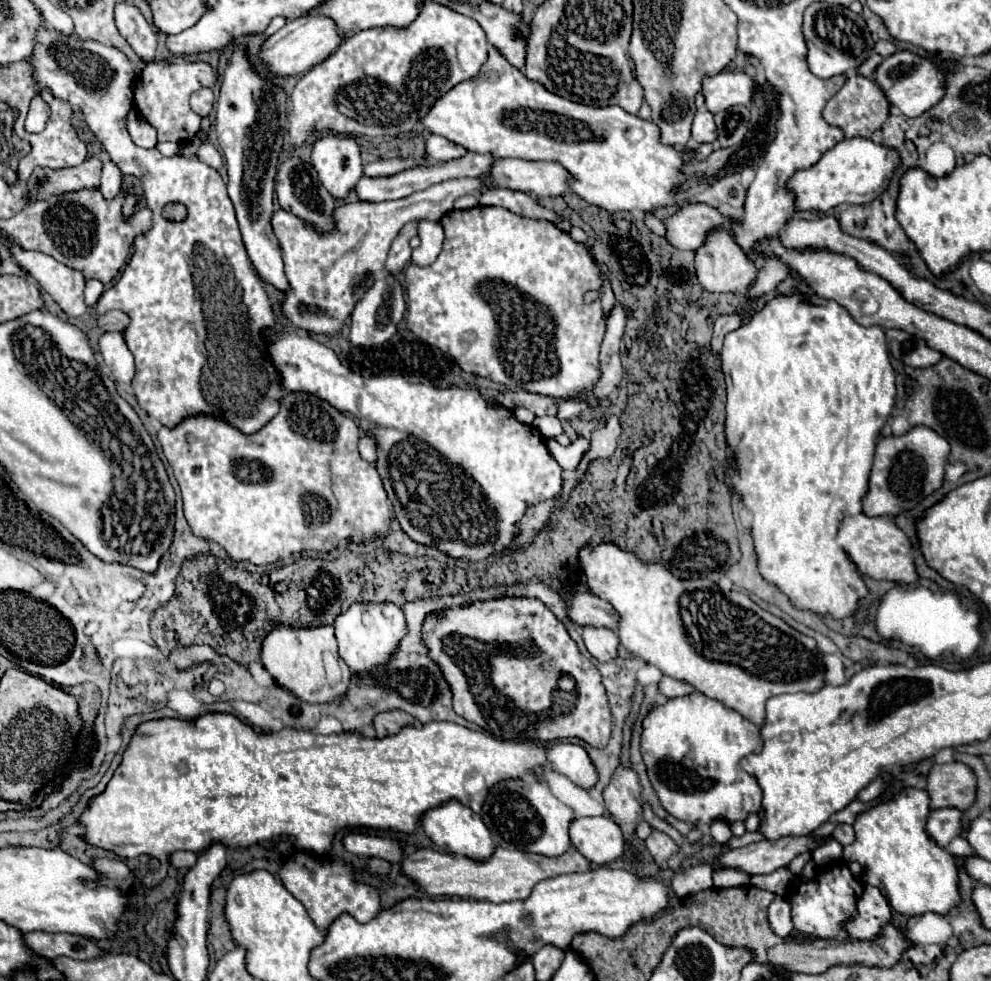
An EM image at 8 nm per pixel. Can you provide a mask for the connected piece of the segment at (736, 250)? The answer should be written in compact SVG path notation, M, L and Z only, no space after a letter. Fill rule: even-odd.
M717 228L717 232L709 232L709 236L705 236L705 244L695 252L695 270L697 270L699 284L707 292L745 294L749 284L757 276L755 262L751 258L747 258L745 252L735 244L731 234L721 232L721 228Z

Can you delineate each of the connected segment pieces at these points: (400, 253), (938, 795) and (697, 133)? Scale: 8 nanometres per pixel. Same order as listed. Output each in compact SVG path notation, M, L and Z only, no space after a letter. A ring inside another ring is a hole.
M413 220L409 224L405 224L405 228L401 228L397 240L393 240L391 250L389 250L389 258L385 264L385 270L389 270L391 274L399 274L407 264L409 264L409 256L411 256L411 246L409 240L413 234L417 234L417 226L421 220Z
M961 762L935 764L927 774L927 792L931 810L959 808L965 810L975 800L975 774Z
M699 110L693 120L693 134L691 138L699 144L703 142L715 142L717 140L717 130L713 122L713 114L707 110Z

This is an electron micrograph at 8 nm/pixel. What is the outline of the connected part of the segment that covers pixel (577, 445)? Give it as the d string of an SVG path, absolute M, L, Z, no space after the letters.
M577 436L577 440L573 440L568 446L560 445L555 439L547 440L547 448L551 456L567 472L573 472L575 470L575 466L579 464L583 452L587 452L589 446L589 440L583 438L583 436Z

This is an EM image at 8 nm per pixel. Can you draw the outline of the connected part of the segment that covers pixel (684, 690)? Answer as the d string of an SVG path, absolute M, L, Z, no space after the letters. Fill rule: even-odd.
M663 676L661 682L659 682L659 692L667 698L675 698L675 696L685 696L685 694L691 694L695 692L695 688L687 682L681 682L681 680L675 680L675 678L669 678L669 676Z

